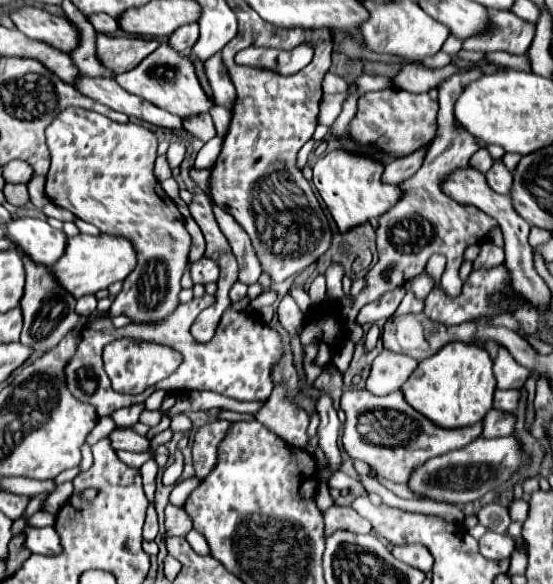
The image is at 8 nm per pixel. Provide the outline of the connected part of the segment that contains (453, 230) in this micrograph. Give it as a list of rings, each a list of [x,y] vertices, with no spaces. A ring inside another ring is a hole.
[[[460,73],[460,75],[452,75],[450,79],[442,81],[438,85],[438,103],[440,103],[440,111],[438,111],[438,137],[432,141],[428,155],[424,159],[424,165],[416,171],[416,175],[412,175],[410,179],[406,179],[402,183],[402,189],[406,189],[404,197],[388,211],[380,217],[380,225],[376,229],[376,243],[378,243],[378,263],[374,265],[374,269],[370,269],[370,273],[366,275],[368,287],[350,299],[347,296],[339,299],[340,315],[345,321],[355,322],[360,311],[360,307],[364,303],[370,303],[378,297],[382,297],[382,293],[402,287],[404,283],[408,283],[410,279],[418,277],[418,273],[424,271],[424,265],[428,261],[430,255],[440,253],[446,257],[446,271],[442,275],[440,281],[440,289],[450,295],[450,297],[458,297],[458,293],[462,291],[462,281],[458,277],[458,269],[462,265],[462,253],[468,245],[474,243],[482,243],[486,239],[486,235],[498,227],[498,223],[494,221],[494,217],[490,217],[488,213],[482,213],[480,209],[474,209],[474,205],[462,205],[450,197],[446,197],[446,193],[442,193],[442,181],[454,171],[454,169],[466,169],[470,167],[470,157],[472,153],[476,153],[480,149],[478,139],[470,137],[470,133],[466,133],[466,129],[462,129],[462,125],[458,125],[454,121],[454,105],[456,99],[460,97],[462,89],[466,89],[466,85],[470,83],[472,73]],[[394,263],[396,267],[390,273],[390,279],[384,281],[382,279],[382,269],[386,265]]]

